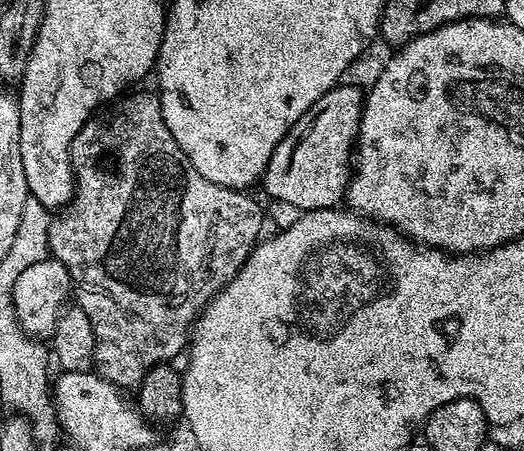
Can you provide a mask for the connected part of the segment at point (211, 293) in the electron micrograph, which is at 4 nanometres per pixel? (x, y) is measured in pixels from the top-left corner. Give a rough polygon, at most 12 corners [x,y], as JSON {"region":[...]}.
{"region":[[134,90],[70,147],[49,255],[137,389],[259,243]]}

